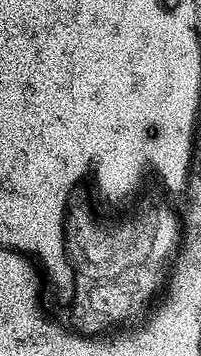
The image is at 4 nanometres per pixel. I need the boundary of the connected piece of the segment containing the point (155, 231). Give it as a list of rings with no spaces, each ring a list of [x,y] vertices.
[[[74,204],[66,214],[65,253],[68,255],[73,273],[89,273],[89,277],[81,277],[81,281],[72,283],[72,328],[105,335],[138,322],[150,310],[149,305],[155,297],[156,289],[160,290],[166,284],[167,270],[178,256],[177,249],[179,250],[182,232],[178,212],[176,215],[169,207],[145,205],[125,221],[117,221],[114,225],[101,225],[95,221],[92,211],[87,206]]]

